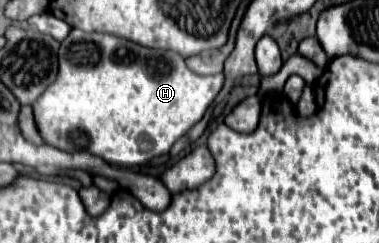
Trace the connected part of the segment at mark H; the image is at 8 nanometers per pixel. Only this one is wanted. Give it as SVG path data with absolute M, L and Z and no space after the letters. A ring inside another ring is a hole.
M70 30L60 42L58 76L32 104L36 128L44 140L64 152L88 150L116 166L140 166L154 156L166 154L206 112L224 82L222 74L200 76L188 70L184 58L170 50L144 48L126 38L100 32Z

